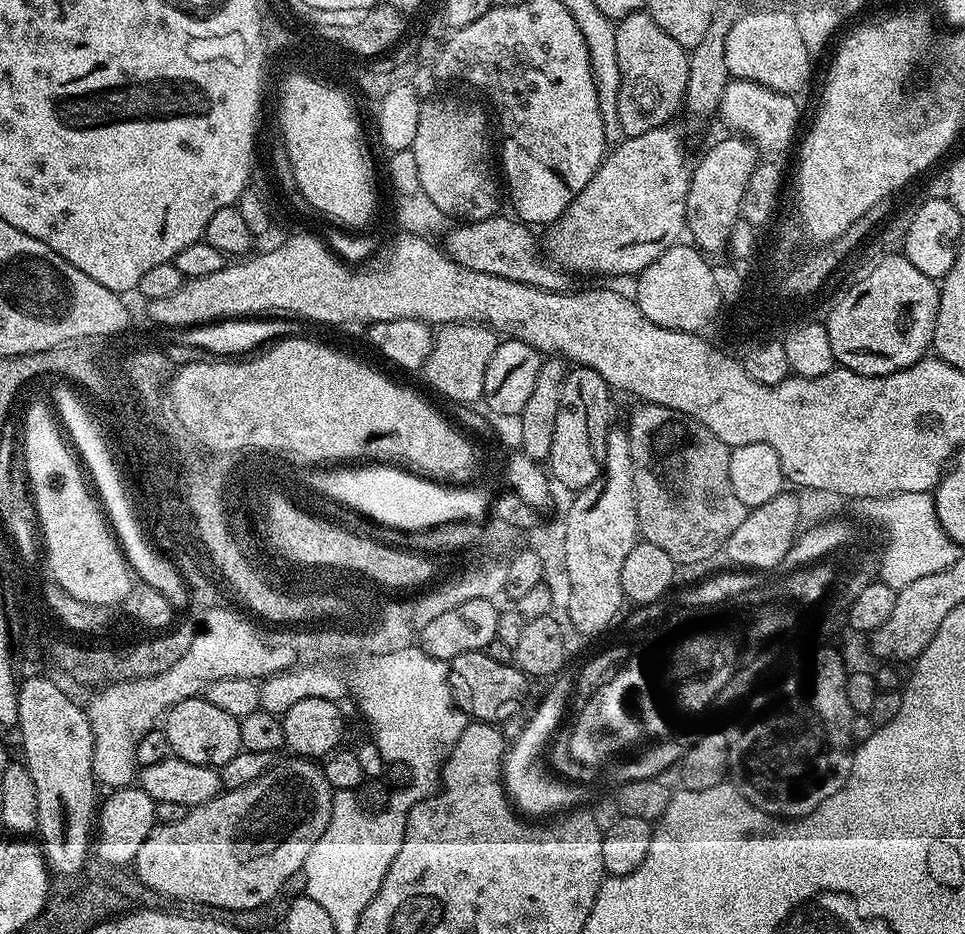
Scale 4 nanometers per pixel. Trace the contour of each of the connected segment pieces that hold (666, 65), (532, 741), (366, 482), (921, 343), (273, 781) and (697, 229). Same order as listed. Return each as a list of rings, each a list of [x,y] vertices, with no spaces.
[[[641,10],[616,24],[614,50],[618,54],[618,122],[625,137],[665,127],[685,103],[689,49],[678,46],[648,11]]]
[[[564,667],[551,679],[551,684],[533,712],[526,726],[517,736],[513,746],[505,751],[503,764],[504,789],[513,805],[530,818],[548,818],[575,808],[590,806],[600,798],[597,785],[569,782],[567,779],[552,778],[544,766],[542,758],[546,746],[559,726],[571,692],[574,692],[576,674],[571,667]]]
[[[368,462],[363,466],[337,466],[329,476],[316,479],[315,486],[320,488],[320,491],[332,493],[336,499],[348,501],[349,508],[360,512],[377,524],[399,528],[402,533],[418,531],[419,525],[434,528],[440,524],[455,524],[467,522],[466,520],[480,522],[488,516],[490,509],[490,496],[480,496],[480,492],[444,492],[444,488],[432,488],[432,484],[420,484],[420,476],[407,470],[375,462]]]
[[[903,254],[883,257],[857,284],[852,284],[840,296],[840,301],[828,312],[826,327],[830,334],[830,350],[841,368],[849,368],[863,376],[885,376],[908,368],[929,355],[934,326],[938,322],[940,284],[932,280]]]
[[[308,758],[288,759],[292,760],[282,761],[281,759],[279,762],[274,763],[272,767],[266,769],[260,777],[254,778],[249,784],[242,785],[241,788],[225,791],[223,794],[215,796],[210,802],[199,804],[197,808],[191,809],[178,822],[160,824],[153,828],[151,834],[146,838],[146,842],[142,842],[141,848],[138,849],[138,854],[134,861],[134,875],[146,886],[150,886],[150,890],[160,892],[165,898],[172,899],[173,896],[176,900],[193,900],[196,904],[209,904],[212,908],[224,908],[223,910],[228,912],[250,910],[277,899],[281,895],[280,891],[283,890],[284,883],[296,871],[297,875],[309,863],[314,850],[314,842],[318,842],[318,838],[322,838],[322,834],[332,817],[332,802],[334,799],[334,789],[326,782],[324,769],[319,763],[313,762]]]
[[[728,134],[725,140],[712,144],[704,152],[700,161],[695,161],[688,181],[686,196],[687,235],[691,243],[705,254],[724,252],[737,220],[741,219],[740,207],[758,163],[758,149],[751,139],[739,134]]]

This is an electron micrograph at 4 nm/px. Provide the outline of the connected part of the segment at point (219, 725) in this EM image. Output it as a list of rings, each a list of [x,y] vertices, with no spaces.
[[[199,695],[173,704],[163,717],[162,731],[170,742],[173,756],[194,762],[198,766],[220,770],[242,751],[239,719],[218,709]]]

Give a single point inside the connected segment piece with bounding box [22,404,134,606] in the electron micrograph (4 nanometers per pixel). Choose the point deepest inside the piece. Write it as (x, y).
(84, 556)

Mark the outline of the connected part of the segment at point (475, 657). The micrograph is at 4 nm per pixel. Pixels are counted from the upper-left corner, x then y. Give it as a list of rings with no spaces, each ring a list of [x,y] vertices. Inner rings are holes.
[[[481,650],[458,654],[448,661],[448,681],[454,702],[473,721],[499,725],[500,720],[508,720],[515,714],[524,696],[526,677],[511,663],[494,662],[487,651]]]

